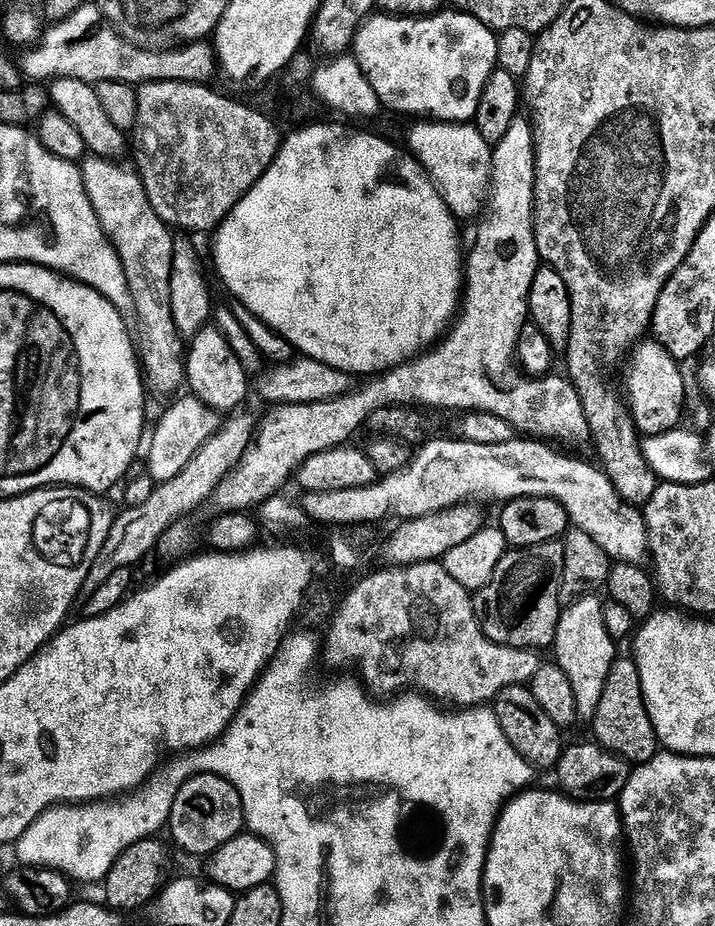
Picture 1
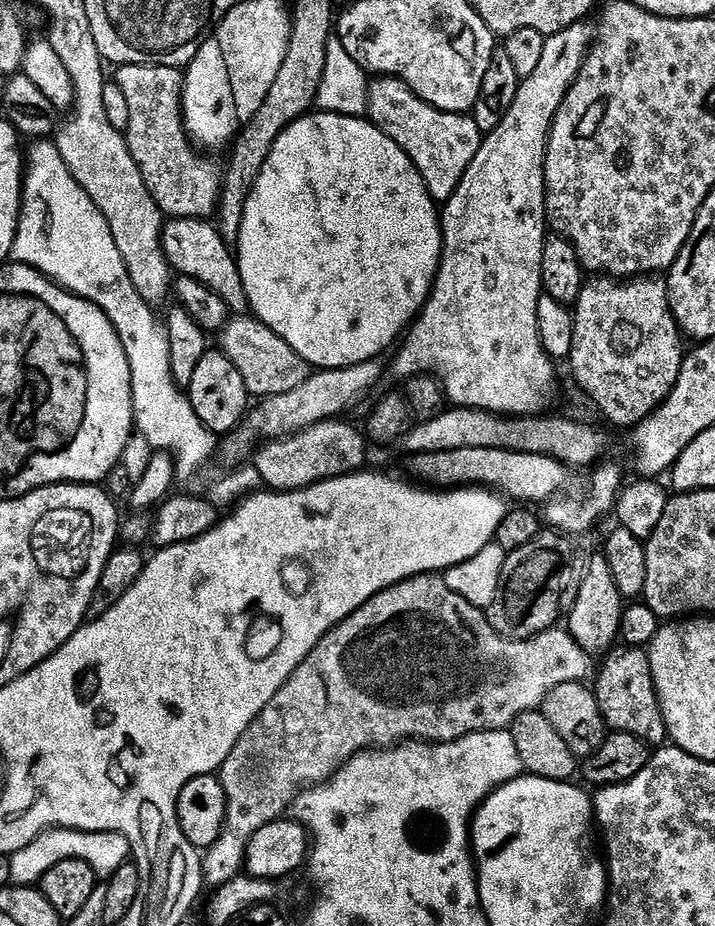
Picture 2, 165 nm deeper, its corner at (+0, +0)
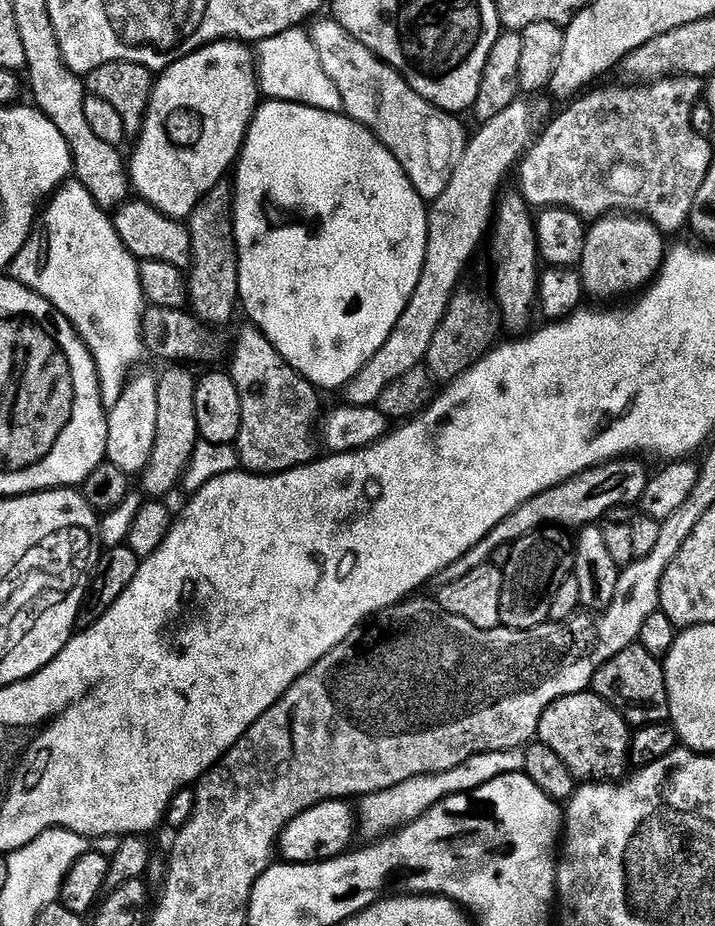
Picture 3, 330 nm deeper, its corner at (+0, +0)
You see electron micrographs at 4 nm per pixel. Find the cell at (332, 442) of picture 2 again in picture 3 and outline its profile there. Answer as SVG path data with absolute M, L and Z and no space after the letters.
M247 327L236 336L230 367L234 386L238 386L238 402L242 402L242 426L234 447L239 452L239 467L243 471L257 476L276 476L317 459L321 393L284 361L259 328Z

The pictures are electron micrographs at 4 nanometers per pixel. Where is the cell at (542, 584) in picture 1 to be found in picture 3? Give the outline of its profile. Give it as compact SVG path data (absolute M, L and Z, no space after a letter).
M545 526L539 532L531 532L516 541L512 545L510 562L506 562L502 569L501 625L513 628L516 632L525 632L549 623L550 602L554 602L558 586L562 586L562 582L573 575L575 566L573 537L559 527Z

